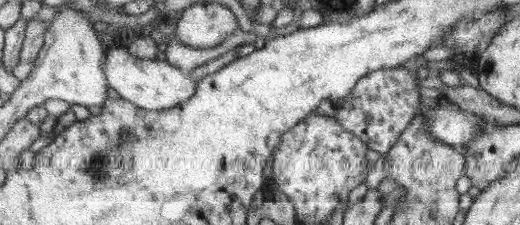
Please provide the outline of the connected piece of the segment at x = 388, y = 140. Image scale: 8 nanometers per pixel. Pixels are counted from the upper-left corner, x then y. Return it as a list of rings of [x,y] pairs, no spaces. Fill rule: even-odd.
[[[404,67],[382,69],[359,80],[350,96],[332,101],[333,111],[330,114],[359,136],[370,149],[384,155],[392,150],[400,135],[414,120],[423,99],[418,70],[411,71]]]

